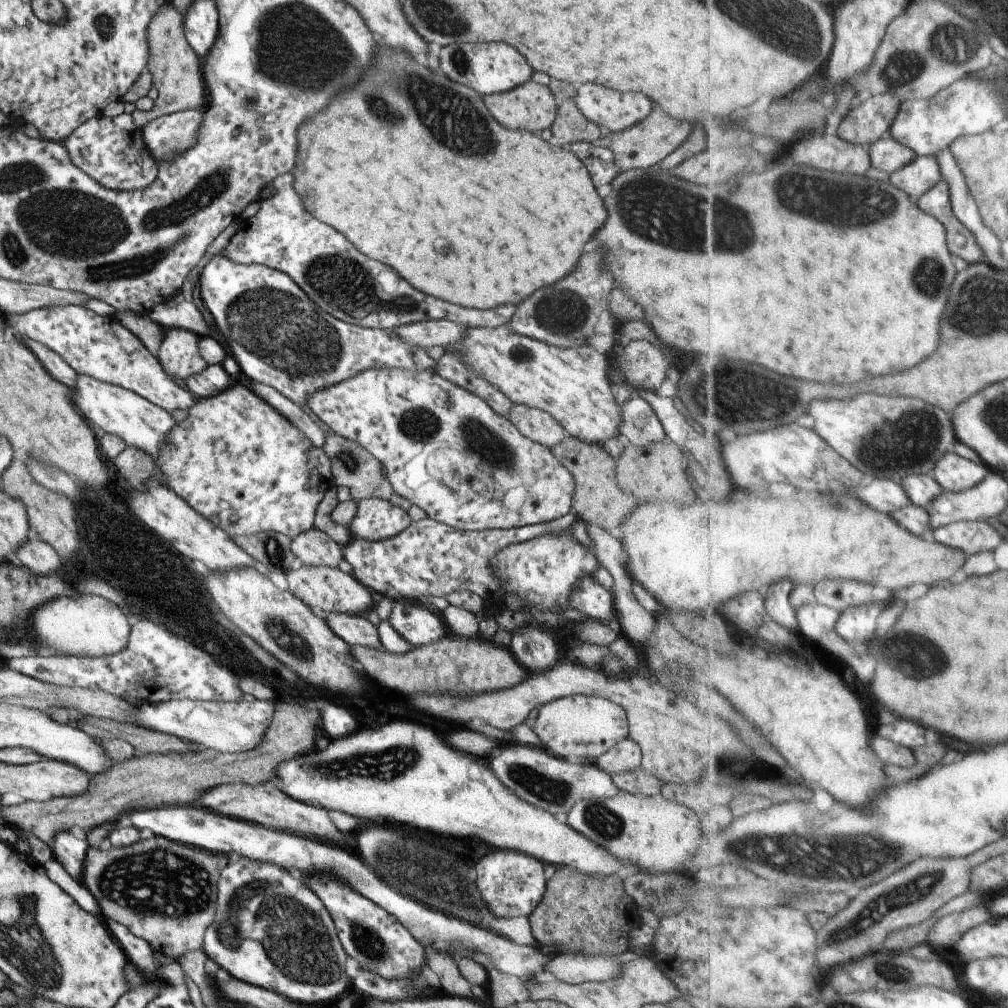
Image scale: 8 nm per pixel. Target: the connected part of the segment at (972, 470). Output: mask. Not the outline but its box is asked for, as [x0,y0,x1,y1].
[933,452,991,492]

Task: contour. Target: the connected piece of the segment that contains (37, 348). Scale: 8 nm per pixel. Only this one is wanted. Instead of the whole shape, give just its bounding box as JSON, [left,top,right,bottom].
[22,340,76,389]

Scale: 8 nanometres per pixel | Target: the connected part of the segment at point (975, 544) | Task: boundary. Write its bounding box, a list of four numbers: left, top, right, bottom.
[932,520,1006,557]

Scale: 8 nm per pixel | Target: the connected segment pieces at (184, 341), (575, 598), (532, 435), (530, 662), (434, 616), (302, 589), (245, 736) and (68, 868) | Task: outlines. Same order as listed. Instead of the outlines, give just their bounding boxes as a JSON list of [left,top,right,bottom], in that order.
[[156,327,206,383],[569,576,614,624],[506,404,565,449],[509,625,561,673],[386,601,448,648],[284,566,375,615],[135,699,274,753],[50,830,87,882]]

